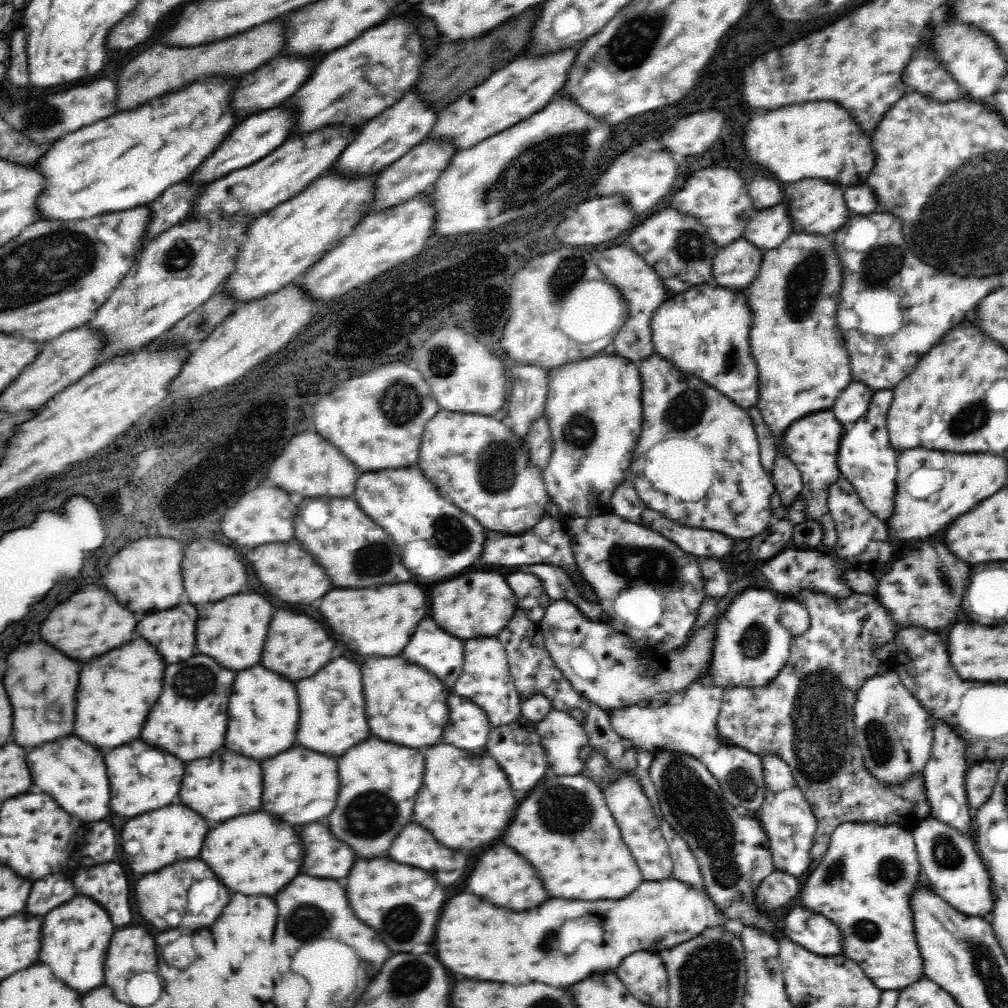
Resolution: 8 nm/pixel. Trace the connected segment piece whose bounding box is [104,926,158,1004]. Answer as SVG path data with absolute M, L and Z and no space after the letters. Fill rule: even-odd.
M142 926L118 930L112 938L104 972L106 972L106 984L116 992L116 996L120 996L120 1000L128 1000L127 1003L130 1004L130 999L124 990L126 982L140 972L156 972L158 974L158 954L156 954L156 944L154 944L152 934L148 934Z

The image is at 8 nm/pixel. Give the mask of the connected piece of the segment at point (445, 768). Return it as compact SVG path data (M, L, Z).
M448 744L430 746L424 752L426 772L424 784L416 798L414 818L448 848L478 848L480 844L502 836L516 814L518 800L508 782L508 776L498 766L498 762L484 752L484 748L460 750Z

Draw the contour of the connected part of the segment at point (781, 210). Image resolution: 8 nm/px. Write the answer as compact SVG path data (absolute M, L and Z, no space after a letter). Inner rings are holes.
M774 204L757 211L748 221L743 236L762 250L778 248L794 230L786 204Z

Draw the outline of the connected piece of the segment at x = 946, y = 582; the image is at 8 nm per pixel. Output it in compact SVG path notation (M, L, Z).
M930 536L928 540L910 546L910 552L902 560L895 557L888 567L888 574L878 575L872 597L880 607L884 607L884 611L888 611L897 630L916 627L938 633L945 639L948 633L946 628L964 618L960 614L962 598L969 584L970 564L954 556L944 538Z

